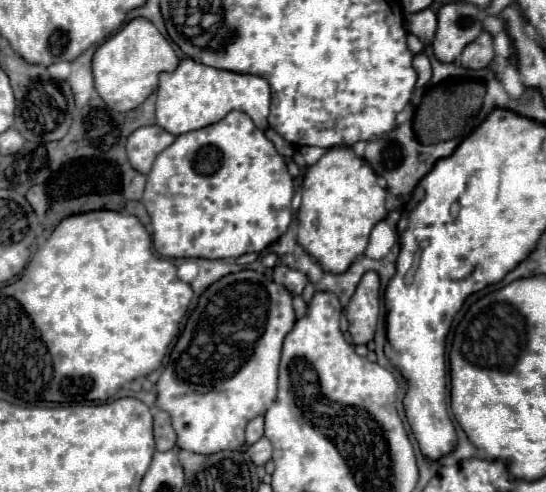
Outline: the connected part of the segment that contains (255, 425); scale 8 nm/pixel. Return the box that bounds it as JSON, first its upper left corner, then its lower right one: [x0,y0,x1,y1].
[245,417,263,445]

